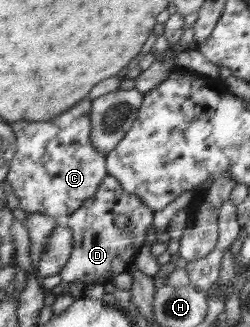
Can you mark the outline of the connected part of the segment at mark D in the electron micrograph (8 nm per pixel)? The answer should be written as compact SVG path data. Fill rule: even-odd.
M107 175L92 198L87 199L77 211L64 220L72 233L73 250L59 276L67 283L79 280L87 286L101 284L109 287L110 281L116 276L127 273L131 261L135 260L139 249L146 242L147 230L153 226L154 211L141 197L127 192L117 177ZM116 214L129 217L129 228L119 230L113 226Z

